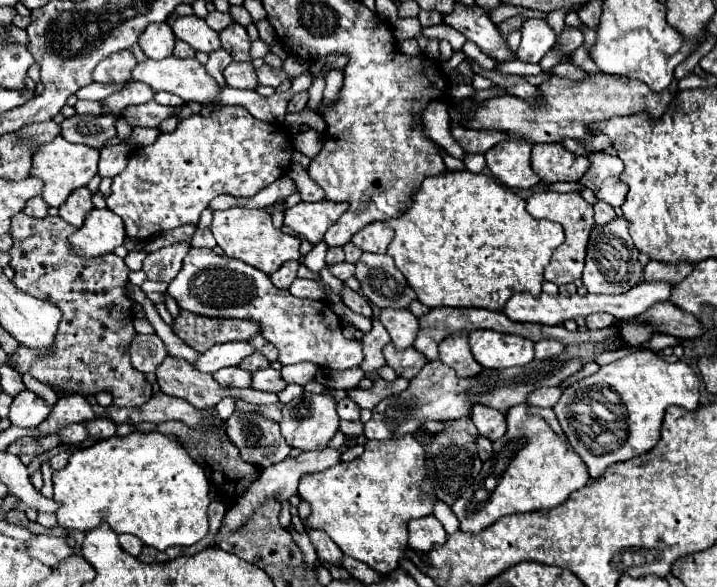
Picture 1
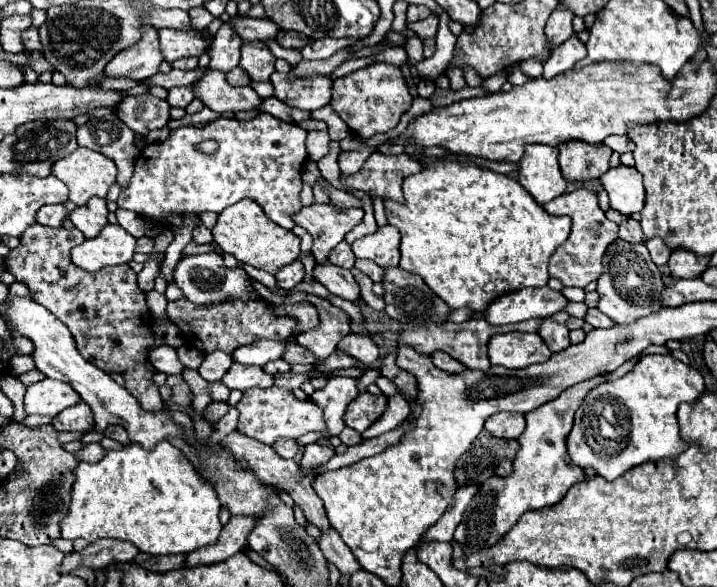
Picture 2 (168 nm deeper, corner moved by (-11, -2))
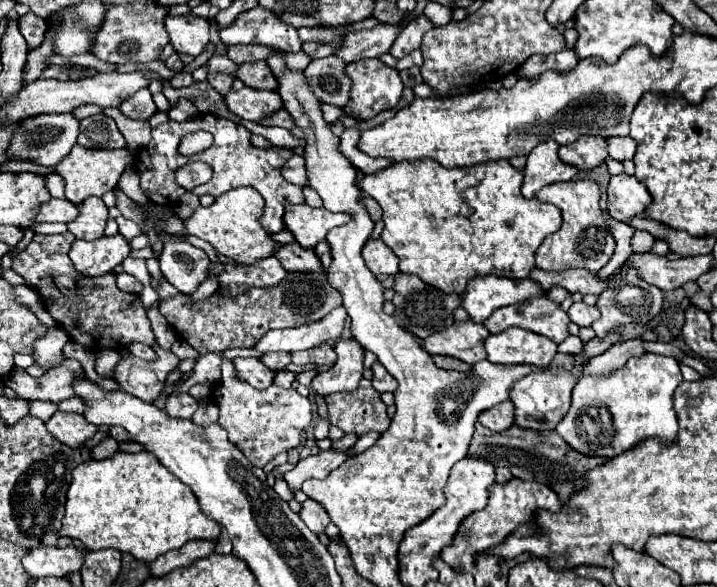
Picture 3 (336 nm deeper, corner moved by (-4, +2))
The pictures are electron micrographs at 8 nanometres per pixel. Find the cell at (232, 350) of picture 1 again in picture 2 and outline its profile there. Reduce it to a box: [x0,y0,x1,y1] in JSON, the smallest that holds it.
[232,341,288,367]

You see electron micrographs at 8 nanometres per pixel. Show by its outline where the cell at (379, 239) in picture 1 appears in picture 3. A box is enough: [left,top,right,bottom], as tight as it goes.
[363,239,399,275]

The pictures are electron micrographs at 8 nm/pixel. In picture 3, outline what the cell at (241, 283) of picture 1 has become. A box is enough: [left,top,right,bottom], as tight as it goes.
[159,237,209,293]

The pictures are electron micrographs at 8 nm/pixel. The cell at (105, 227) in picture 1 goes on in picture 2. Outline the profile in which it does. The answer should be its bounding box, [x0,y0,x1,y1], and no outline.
[72,225,136,271]

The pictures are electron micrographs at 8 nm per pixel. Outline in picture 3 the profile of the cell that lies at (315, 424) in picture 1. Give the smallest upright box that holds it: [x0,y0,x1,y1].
[311,341,363,397]

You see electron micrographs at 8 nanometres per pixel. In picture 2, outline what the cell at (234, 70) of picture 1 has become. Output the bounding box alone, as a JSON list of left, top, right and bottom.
[226,67,250,87]

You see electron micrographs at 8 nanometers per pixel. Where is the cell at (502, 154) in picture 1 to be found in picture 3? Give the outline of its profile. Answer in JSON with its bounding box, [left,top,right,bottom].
[521,141,577,199]

